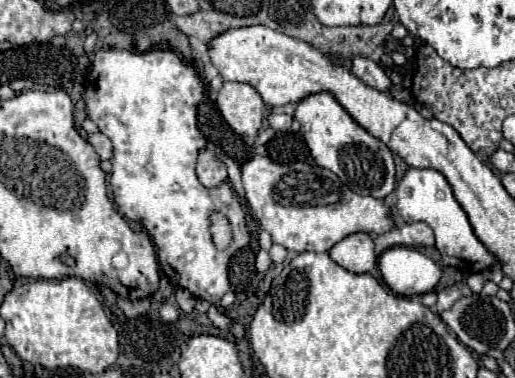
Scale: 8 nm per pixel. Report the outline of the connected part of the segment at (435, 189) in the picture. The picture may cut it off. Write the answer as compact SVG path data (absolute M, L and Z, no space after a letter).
M410 167L404 177L396 185L396 213L406 221L406 223L416 223L424 221L432 227L436 235L436 249L442 255L444 265L454 265L466 273L476 273L484 271L490 265L494 265L496 257L486 251L486 247L478 241L478 237L472 231L472 225L464 213L464 209L458 205L454 199L454 193L446 181L446 177L434 169L414 169Z

